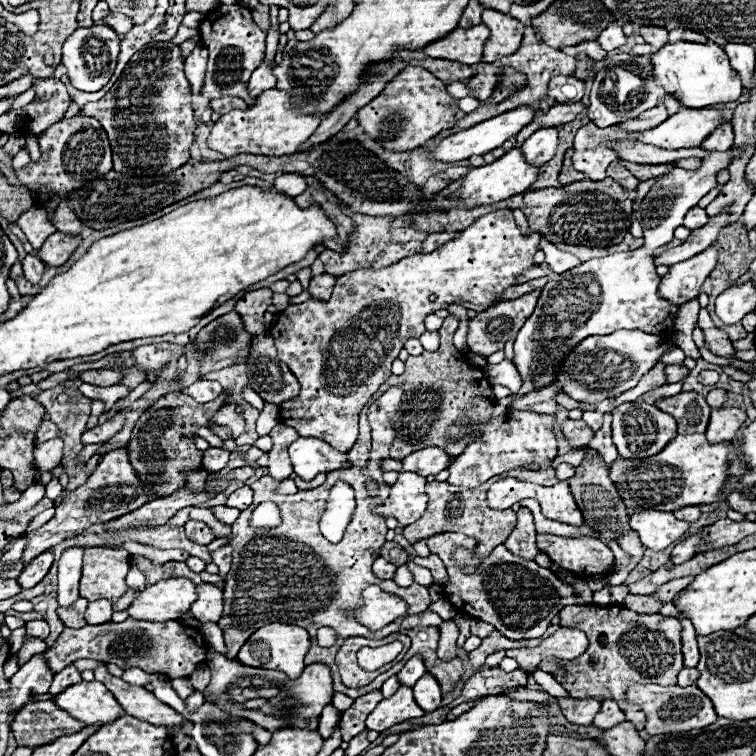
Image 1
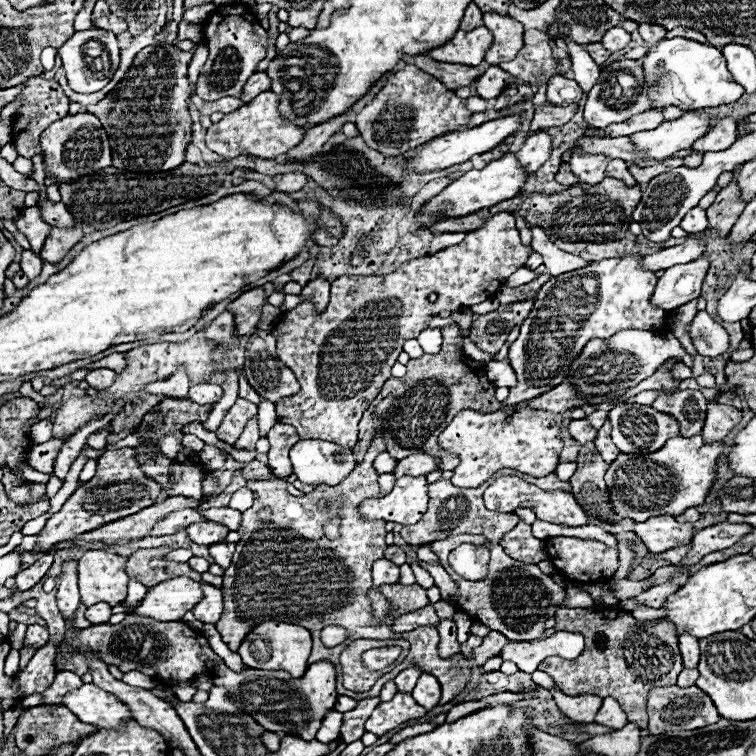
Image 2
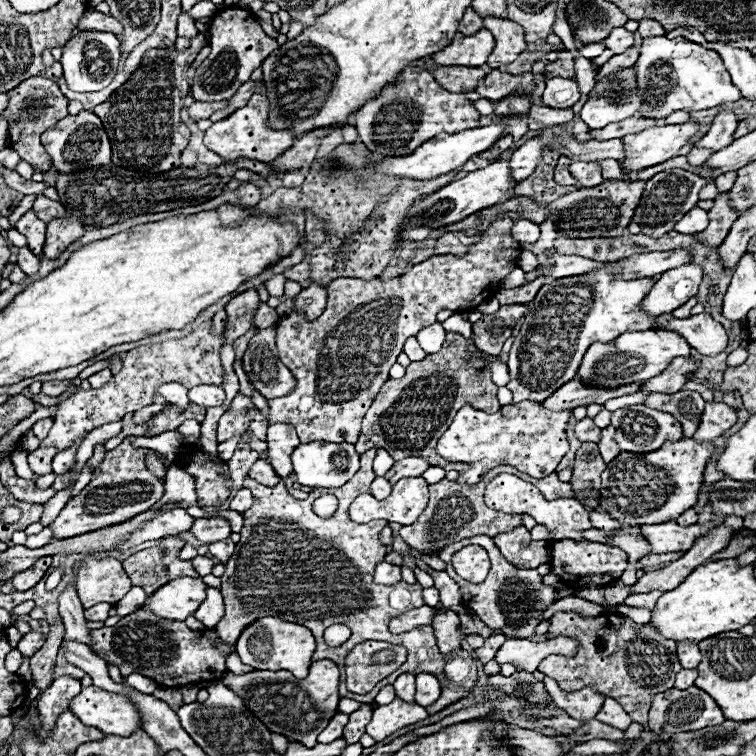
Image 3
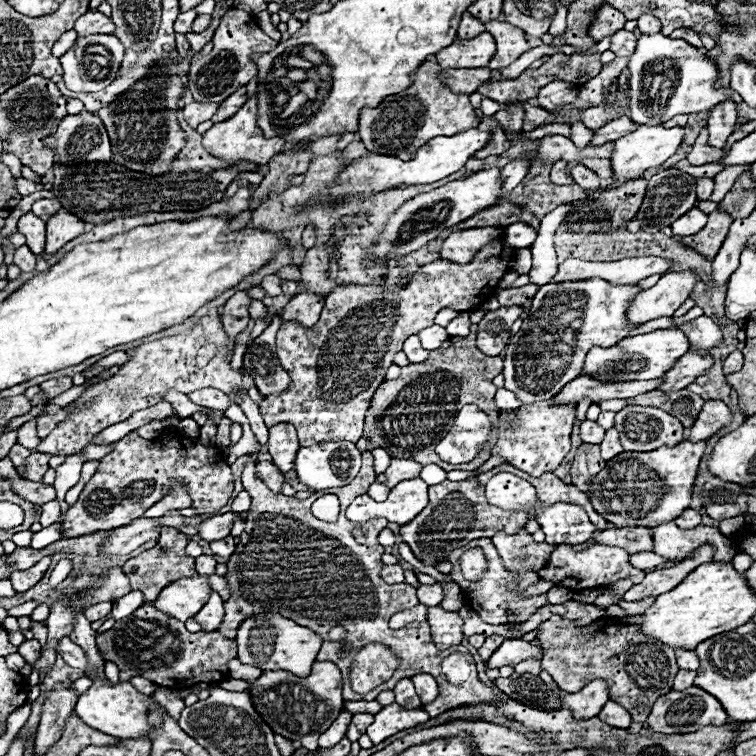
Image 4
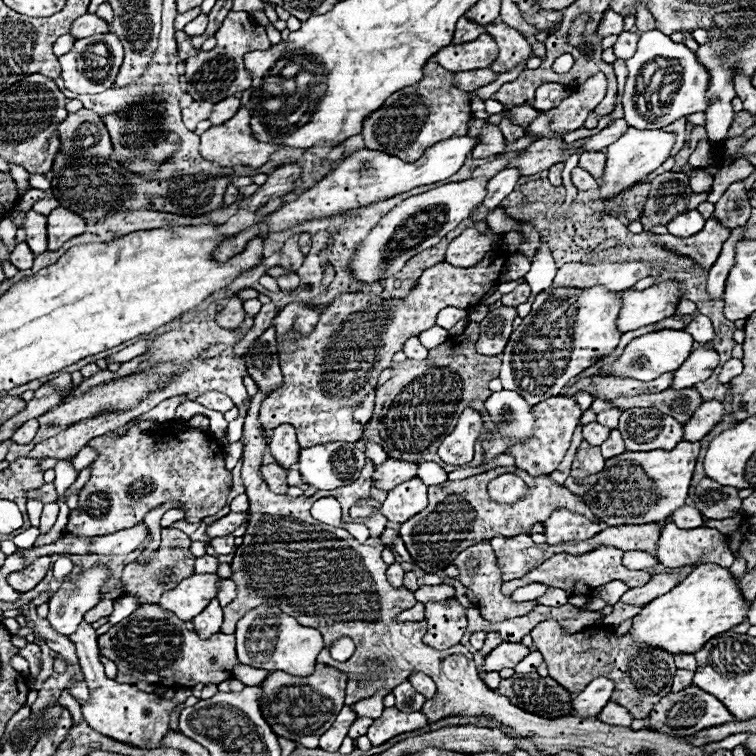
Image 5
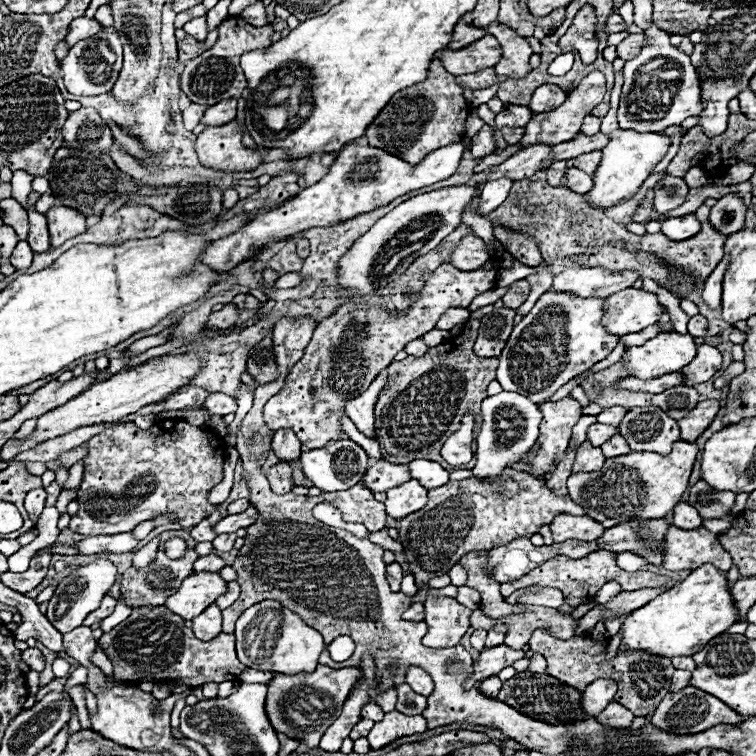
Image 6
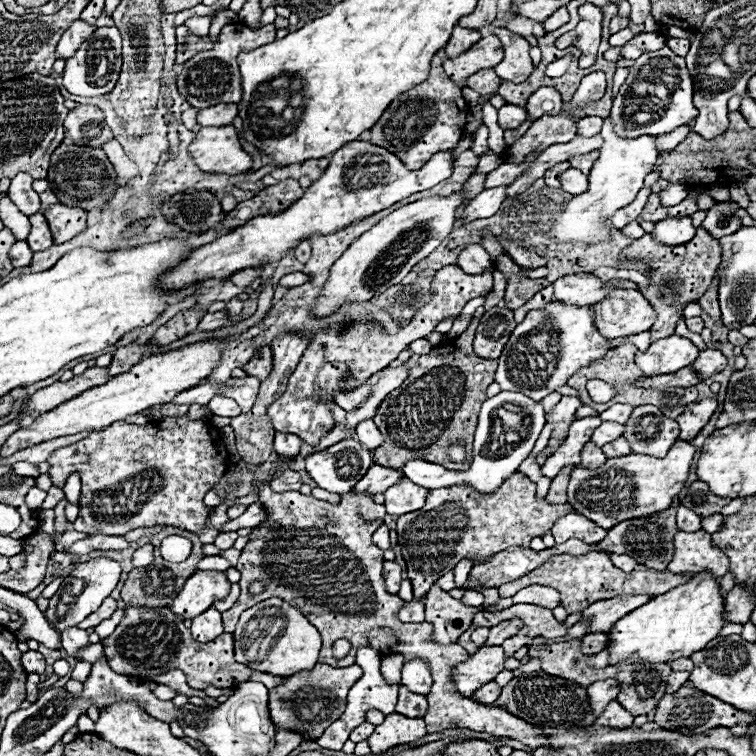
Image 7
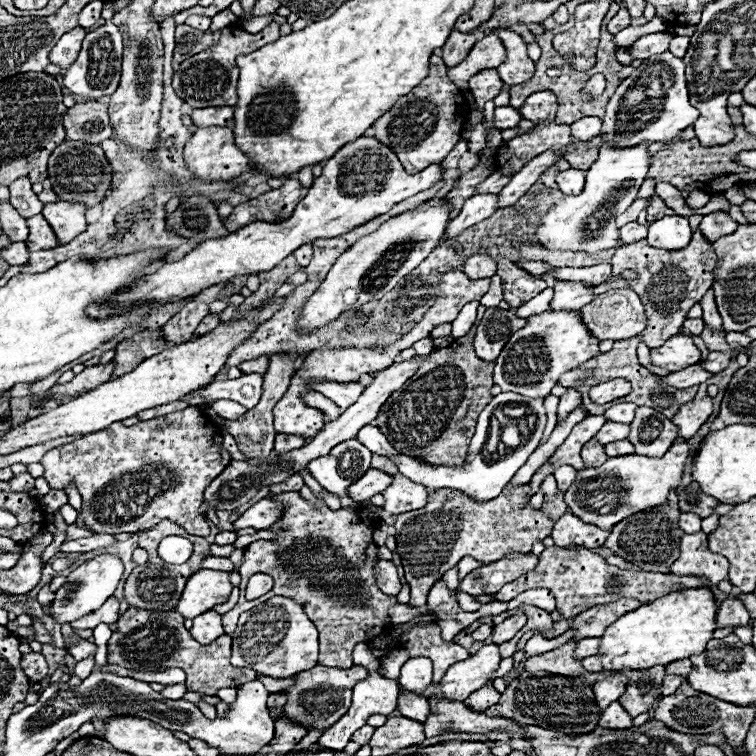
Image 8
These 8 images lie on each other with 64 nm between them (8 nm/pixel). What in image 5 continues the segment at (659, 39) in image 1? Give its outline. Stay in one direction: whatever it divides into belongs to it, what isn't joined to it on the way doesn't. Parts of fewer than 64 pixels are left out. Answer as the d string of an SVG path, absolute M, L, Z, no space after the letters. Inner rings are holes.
M640 2L638 6L636 6L636 26L638 26L638 30L640 32L648 32L648 30L654 30L656 26L654 26L654 16L650 14L650 10L648 10L648 6L644 4L644 2Z

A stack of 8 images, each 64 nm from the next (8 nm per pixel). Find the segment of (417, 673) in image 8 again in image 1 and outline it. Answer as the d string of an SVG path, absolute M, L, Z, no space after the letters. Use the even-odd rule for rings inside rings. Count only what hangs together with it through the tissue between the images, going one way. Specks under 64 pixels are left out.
M424 674L412 690L414 690L414 700L420 704L420 708L424 708L426 712L438 710L442 702L442 692L440 692L440 684L432 674Z

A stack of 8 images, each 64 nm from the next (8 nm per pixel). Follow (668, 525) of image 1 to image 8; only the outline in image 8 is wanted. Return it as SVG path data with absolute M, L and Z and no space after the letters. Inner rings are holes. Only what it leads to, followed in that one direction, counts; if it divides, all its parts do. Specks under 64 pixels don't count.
M704 532L684 534L680 540L680 558L670 568L676 576L704 576L718 584L728 576L728 560L708 550Z

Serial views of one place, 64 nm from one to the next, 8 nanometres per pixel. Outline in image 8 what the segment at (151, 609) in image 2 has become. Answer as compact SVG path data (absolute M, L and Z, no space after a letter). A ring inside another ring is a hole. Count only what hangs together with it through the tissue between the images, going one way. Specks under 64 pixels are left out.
M198 570L186 582L176 612L184 618L196 618L216 604L224 604L232 592L230 572L220 570Z

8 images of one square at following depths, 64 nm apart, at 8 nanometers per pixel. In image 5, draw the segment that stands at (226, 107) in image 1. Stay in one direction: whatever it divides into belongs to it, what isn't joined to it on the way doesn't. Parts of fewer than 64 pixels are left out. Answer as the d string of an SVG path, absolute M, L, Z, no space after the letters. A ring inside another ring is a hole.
M192 102L188 108L182 110L182 120L188 130L194 130L198 122L208 118L208 112L212 110L212 104L208 102Z

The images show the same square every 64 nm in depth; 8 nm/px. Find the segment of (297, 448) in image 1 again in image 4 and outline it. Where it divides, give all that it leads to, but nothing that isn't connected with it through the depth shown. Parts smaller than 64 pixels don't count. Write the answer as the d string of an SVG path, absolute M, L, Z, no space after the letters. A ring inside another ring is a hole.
M320 442L300 448L294 464L302 484L314 490L340 488L360 472L362 452L352 442Z

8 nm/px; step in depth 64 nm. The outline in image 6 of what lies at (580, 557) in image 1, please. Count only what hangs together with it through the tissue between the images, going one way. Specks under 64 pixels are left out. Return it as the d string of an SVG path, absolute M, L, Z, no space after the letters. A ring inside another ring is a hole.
M598 550L598 552L592 552L584 558L578 558L578 560L572 560L568 556L556 556L548 562L544 562L542 566L534 568L532 572L528 572L526 576L522 576L520 580L514 580L514 582L506 582L500 586L500 592L502 596L510 596L512 592L516 590L522 590L522 588L528 588L530 584L538 584L538 586L552 586L552 588L558 588L562 590L564 598L566 598L566 604L570 604L572 608L580 606L580 604L590 604L598 590L606 584L606 582L618 582L622 586L624 592L632 592L632 590L640 590L640 588L672 588L678 584L676 578L668 578L668 576L660 576L660 574L654 574L654 572L644 572L644 570L638 570L638 572L624 572L622 568L616 566L616 554L614 552L608 552L608 550Z

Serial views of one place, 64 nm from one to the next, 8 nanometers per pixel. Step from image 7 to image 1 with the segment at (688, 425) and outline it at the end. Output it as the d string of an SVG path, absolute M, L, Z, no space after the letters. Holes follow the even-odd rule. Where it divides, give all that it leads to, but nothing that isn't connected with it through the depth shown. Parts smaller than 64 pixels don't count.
M714 408L710 412L710 422L706 430L706 438L710 442L726 442L738 436L742 422L746 420L746 412L740 408Z

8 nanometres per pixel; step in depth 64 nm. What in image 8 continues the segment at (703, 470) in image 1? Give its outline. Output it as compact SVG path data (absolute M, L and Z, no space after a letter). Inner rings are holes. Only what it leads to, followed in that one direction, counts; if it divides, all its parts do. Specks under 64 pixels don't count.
M686 442L672 444L672 448L662 458L650 458L640 454L608 458L598 468L578 470L578 480L566 490L564 502L568 510L576 514L580 520L610 530L614 524L628 518L632 512L664 504L668 500L668 492L678 488L680 484L686 458L688 458Z

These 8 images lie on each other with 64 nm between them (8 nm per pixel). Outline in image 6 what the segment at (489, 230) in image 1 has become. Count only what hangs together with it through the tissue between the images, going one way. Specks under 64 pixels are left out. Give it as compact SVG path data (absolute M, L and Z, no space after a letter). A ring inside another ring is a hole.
M442 264L440 268L436 268L434 274L430 274L420 300L414 302L414 306L408 310L408 314L394 316L394 318L390 318L382 308L366 308L366 304L356 306L352 300L348 300L342 308L338 308L336 314L332 314L330 318L326 318L324 322L320 322L316 326L314 336L304 350L304 356L294 364L294 368L290 368L284 388L266 402L264 420L266 420L268 428L270 430L288 428L288 430L296 432L301 444L308 448L322 448L332 440L338 440L338 438L342 440L344 432L342 432L342 424L340 424L340 414L344 412L344 400L348 400L348 396L358 396L360 392L364 392L364 388L368 388L368 384L376 378L376 374L380 370L384 370L386 366L390 366L394 356L400 350L404 350L404 346L408 342L430 332L436 326L438 318L448 308L466 308L476 296L492 290L496 286L496 282L494 282L496 272L498 272L498 264L492 266L490 270L486 270L486 264L484 264L480 270L472 270L472 272L462 272L462 270L454 268L452 264Z

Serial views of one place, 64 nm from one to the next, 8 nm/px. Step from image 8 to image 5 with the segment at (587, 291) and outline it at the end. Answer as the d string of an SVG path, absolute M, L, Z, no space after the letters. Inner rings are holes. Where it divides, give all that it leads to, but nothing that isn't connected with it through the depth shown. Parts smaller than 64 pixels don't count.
M568 262L558 270L552 286L586 290L600 284L606 286L608 292L622 292L624 288L632 288L640 278L648 274L650 262L626 262L626 264Z

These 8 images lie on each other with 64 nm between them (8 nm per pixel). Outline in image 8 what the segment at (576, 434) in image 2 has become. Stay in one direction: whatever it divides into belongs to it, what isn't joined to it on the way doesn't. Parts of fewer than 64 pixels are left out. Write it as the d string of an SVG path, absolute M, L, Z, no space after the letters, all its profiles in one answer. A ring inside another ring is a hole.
M606 422L600 432L596 434L596 438L600 440L600 444L608 444L608 442L616 442L616 440L626 440L630 434L630 426L628 424L620 424L620 422Z

